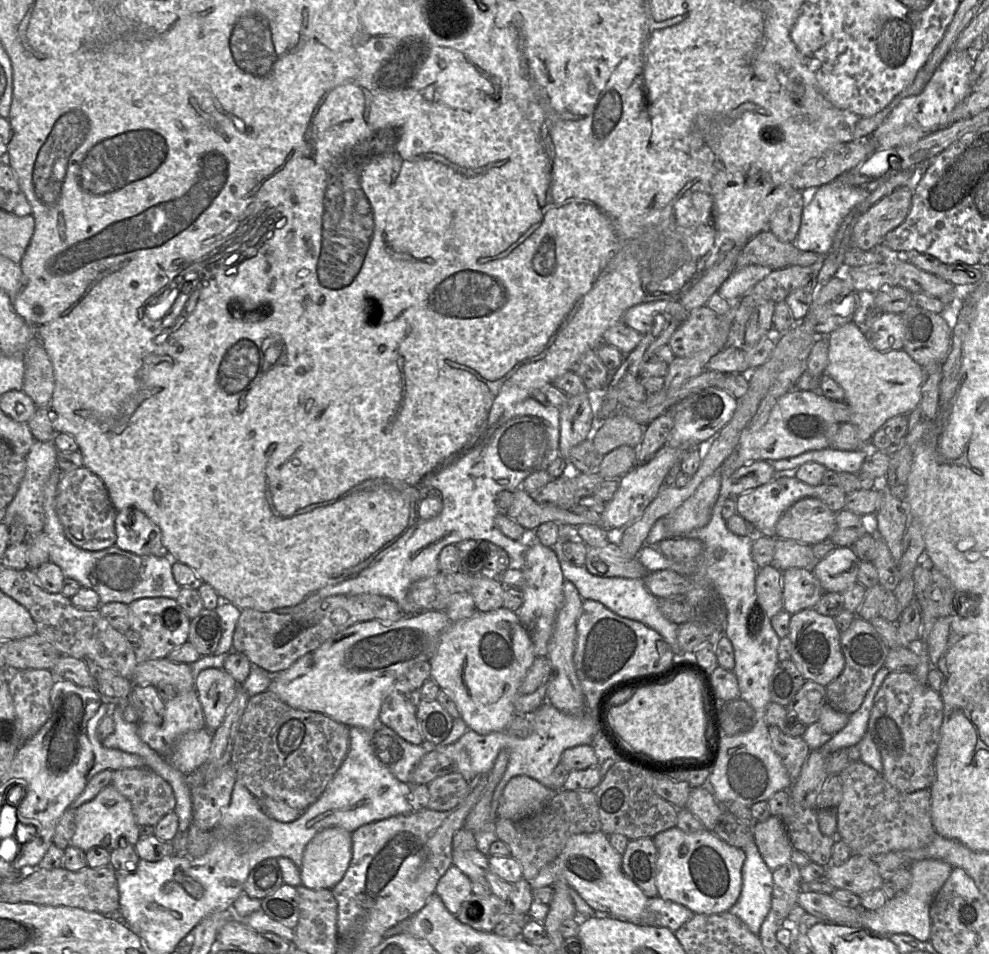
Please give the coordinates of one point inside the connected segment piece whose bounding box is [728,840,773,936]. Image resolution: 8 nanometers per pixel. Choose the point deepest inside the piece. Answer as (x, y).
(752, 907)

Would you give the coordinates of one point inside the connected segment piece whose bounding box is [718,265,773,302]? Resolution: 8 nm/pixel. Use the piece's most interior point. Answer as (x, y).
(740, 281)

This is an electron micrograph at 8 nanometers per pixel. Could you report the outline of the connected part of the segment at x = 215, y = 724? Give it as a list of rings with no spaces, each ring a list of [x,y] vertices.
[[[208,668],[195,677],[194,689],[203,710],[205,727],[210,732],[214,733],[221,725],[238,686],[223,668]]]

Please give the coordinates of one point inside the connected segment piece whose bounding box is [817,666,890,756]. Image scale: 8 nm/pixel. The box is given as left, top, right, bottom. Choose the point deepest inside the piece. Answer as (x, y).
(857, 726)

